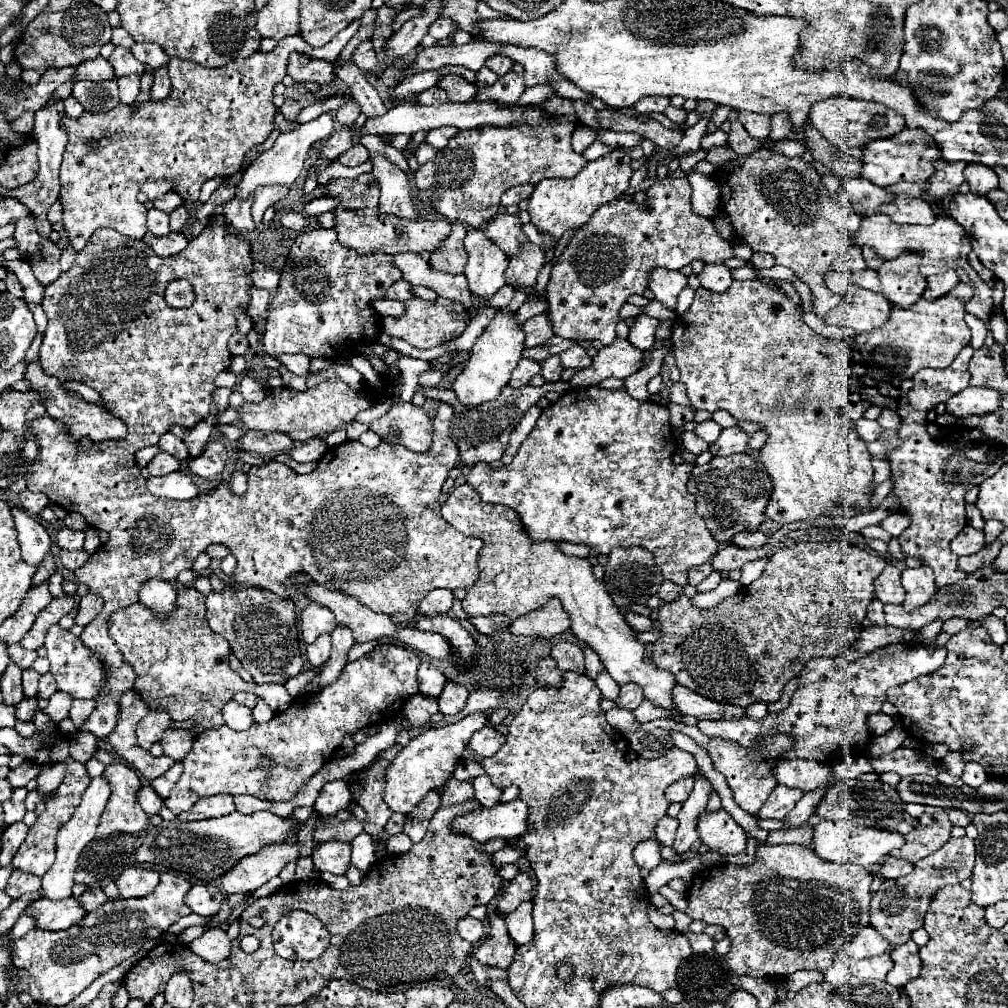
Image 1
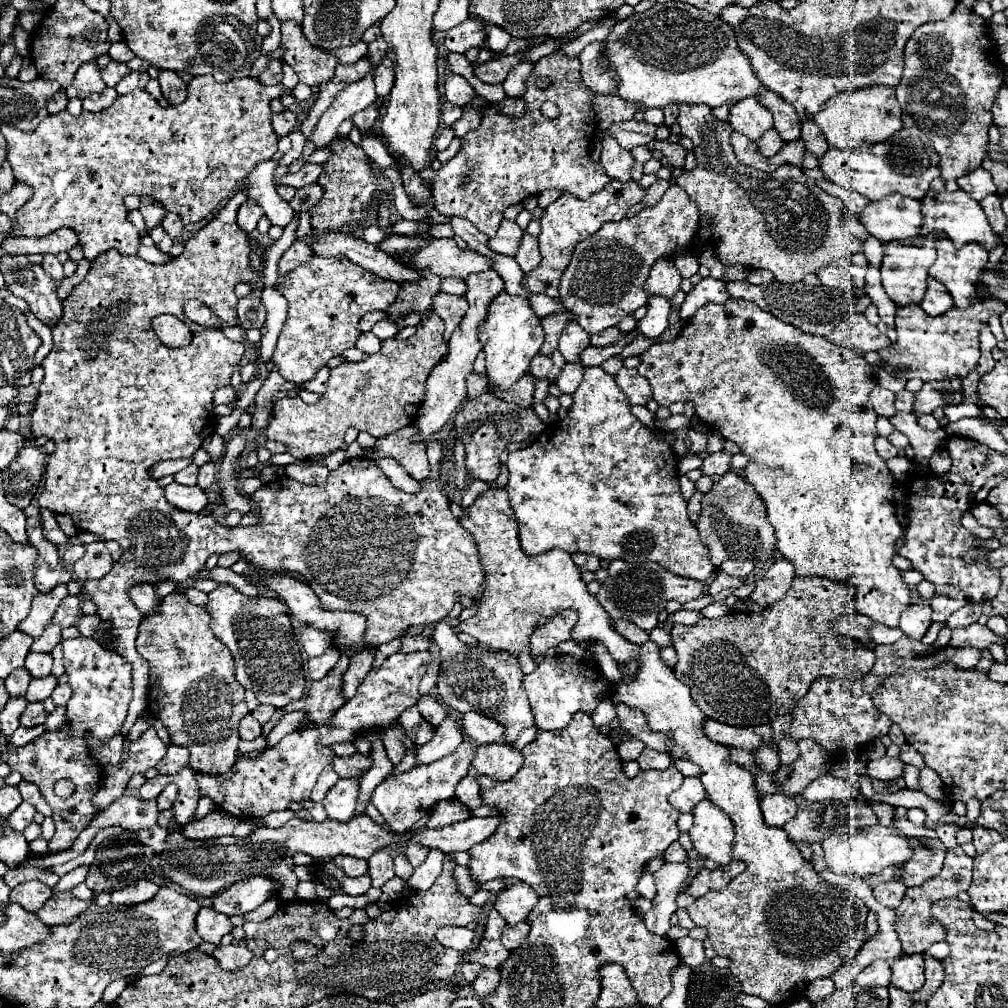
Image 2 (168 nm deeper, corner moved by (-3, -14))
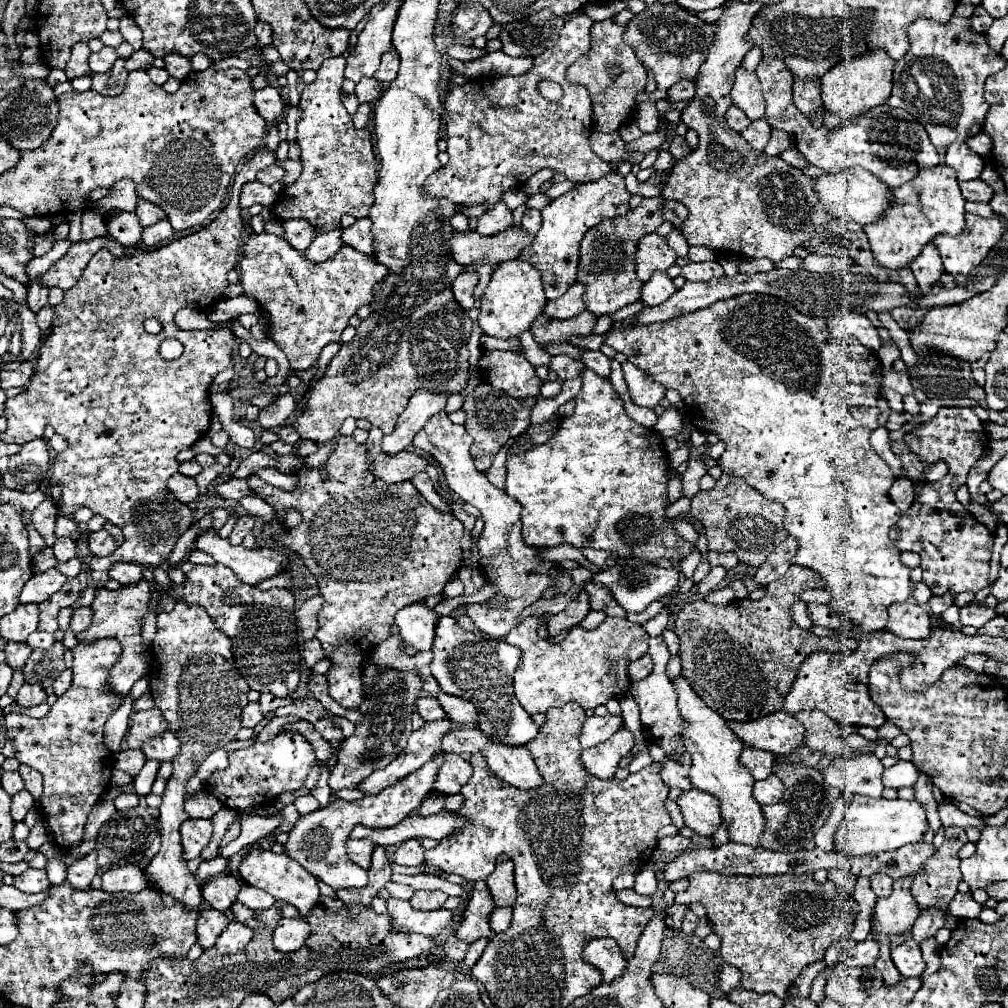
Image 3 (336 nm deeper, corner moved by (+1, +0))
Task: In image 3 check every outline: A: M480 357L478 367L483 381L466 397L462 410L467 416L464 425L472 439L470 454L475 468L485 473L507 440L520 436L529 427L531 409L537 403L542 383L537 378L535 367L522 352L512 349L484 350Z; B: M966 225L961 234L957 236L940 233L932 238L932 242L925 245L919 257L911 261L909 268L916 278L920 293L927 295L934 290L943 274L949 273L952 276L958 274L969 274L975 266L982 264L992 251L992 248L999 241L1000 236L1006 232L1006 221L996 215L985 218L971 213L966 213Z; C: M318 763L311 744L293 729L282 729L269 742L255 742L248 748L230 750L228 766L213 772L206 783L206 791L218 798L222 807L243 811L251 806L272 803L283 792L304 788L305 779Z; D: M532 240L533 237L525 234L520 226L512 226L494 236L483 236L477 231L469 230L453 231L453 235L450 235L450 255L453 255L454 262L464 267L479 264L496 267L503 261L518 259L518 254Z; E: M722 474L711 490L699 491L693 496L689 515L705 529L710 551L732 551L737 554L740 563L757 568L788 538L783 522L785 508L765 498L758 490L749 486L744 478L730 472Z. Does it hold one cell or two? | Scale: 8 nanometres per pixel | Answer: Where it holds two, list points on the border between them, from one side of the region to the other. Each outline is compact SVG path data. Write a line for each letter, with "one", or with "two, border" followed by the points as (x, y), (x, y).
A: two, border (483, 381), (488, 381), (512, 397), (535, 397)
B: two, border (932, 240), (943, 269), (946, 272)
C: one
D: one
E: one

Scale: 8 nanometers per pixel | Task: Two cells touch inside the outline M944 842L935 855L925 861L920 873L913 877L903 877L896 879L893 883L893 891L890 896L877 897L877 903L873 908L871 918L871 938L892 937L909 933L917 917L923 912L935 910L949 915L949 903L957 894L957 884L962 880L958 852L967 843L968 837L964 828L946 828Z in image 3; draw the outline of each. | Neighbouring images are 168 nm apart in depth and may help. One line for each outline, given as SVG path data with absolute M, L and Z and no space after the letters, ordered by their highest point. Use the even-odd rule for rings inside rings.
M950 827L946 828L944 842L939 850L935 851L935 855L925 861L920 873L913 876L913 883L910 887L911 897L917 904L917 907L922 912L935 910L942 912L944 915L949 915L949 903L957 894L957 884L962 880L962 872L960 864L962 859L959 858L958 852L962 846L967 843L968 837L964 828Z
M903 877L896 879L893 883L893 891L890 896L877 897L877 903L873 908L871 918L871 938L876 937L892 937L900 934L909 933L911 927L917 920L917 917L923 913L917 907L916 902L911 897L910 887L913 883L912 877Z

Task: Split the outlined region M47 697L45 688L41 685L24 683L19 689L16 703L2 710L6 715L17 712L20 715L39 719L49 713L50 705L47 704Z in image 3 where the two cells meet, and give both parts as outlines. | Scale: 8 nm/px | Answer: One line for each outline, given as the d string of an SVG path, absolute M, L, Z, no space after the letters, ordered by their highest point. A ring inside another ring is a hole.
M24 683L19 689L16 704L24 707L35 707L47 700L45 688L41 685Z
M13 703L11 706L7 706L7 708L2 709L4 714L11 714L11 712L17 712L17 714L25 715L30 718L39 719L41 717L45 717L47 713L49 713L50 705L45 703L40 704L39 706L35 707L24 707L19 706L19 704Z

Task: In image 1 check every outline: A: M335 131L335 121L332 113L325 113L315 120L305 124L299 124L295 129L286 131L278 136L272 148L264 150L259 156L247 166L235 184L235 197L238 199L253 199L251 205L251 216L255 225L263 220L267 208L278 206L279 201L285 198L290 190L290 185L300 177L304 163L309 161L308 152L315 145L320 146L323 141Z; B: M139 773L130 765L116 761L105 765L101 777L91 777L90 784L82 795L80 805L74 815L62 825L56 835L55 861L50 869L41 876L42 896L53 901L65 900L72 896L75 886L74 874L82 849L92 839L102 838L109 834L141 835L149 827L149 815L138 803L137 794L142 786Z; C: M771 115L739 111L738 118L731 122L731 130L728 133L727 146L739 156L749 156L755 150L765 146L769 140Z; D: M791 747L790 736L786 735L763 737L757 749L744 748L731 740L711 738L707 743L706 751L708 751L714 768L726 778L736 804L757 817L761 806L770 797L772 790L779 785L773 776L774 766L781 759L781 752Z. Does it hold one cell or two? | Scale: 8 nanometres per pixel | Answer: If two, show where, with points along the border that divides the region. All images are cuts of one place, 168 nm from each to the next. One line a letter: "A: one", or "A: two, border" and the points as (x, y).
A: two, border (289, 187), (277, 184), (263, 185), (255, 192), (253, 199)
B: two, border (101, 776), (109, 786), (110, 792), (96, 827), (95, 836)
C: two, border (736, 119), (752, 137), (764, 142)
D: one

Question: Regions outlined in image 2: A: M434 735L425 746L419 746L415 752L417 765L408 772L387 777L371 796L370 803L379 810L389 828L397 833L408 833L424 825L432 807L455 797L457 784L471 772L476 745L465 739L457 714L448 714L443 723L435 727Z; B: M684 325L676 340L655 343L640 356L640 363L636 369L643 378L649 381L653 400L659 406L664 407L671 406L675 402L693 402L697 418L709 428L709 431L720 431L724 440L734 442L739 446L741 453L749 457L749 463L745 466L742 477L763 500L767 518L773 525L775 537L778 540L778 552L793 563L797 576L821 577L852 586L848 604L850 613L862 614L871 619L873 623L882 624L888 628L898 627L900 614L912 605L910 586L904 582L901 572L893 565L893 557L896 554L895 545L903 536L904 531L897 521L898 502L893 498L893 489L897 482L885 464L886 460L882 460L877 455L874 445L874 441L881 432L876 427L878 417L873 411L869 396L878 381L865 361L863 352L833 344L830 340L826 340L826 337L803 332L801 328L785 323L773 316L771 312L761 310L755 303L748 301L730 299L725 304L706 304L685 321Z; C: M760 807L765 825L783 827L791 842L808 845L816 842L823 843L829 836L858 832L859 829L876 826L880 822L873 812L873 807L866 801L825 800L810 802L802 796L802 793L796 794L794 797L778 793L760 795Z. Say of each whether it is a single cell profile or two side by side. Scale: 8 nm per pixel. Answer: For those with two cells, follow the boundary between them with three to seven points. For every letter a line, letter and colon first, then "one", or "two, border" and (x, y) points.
A: two, border (464, 738), (448, 755), (427, 764), (417, 765)
B: one
C: two, border (794, 797), (796, 811), (781, 826)

